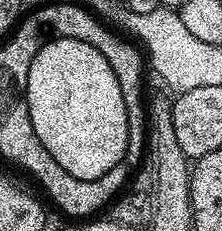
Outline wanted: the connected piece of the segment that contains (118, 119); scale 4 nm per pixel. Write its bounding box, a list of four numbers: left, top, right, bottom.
[25,39,131,181]

